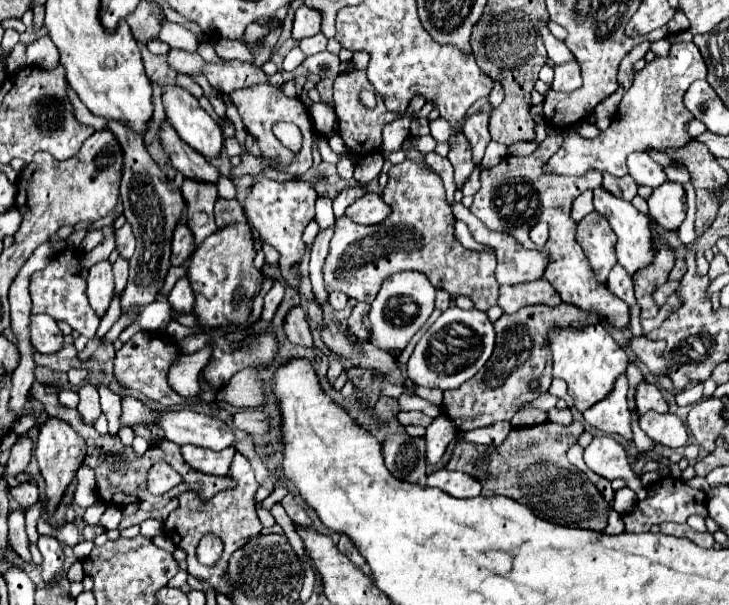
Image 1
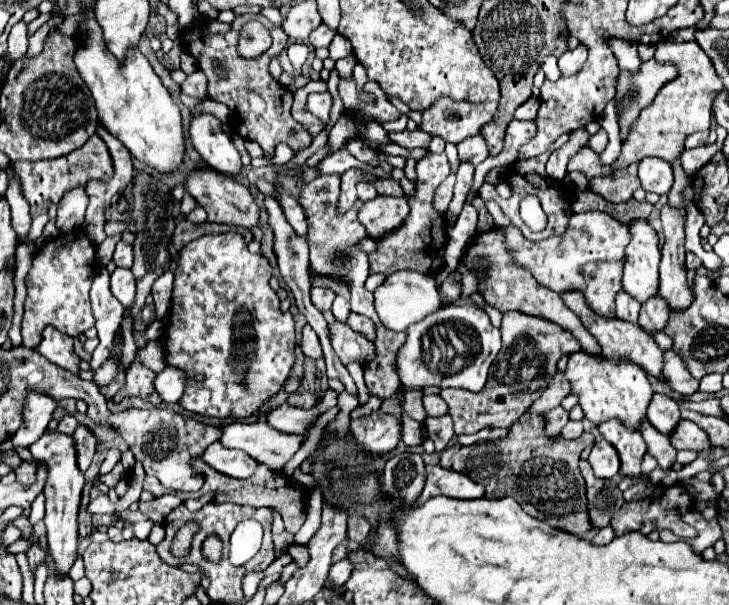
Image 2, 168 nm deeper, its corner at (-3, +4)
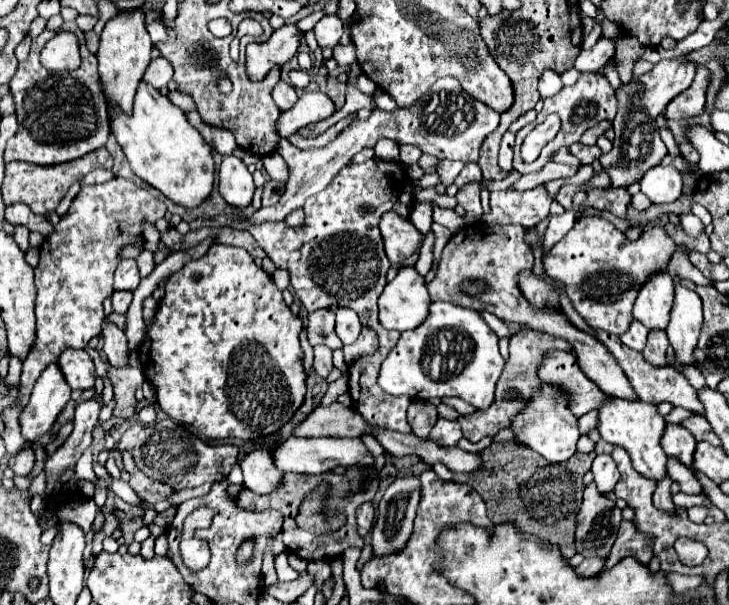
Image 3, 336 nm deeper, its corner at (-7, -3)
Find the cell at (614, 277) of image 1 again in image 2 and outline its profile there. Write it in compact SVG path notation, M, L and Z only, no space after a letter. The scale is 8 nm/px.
M620 290L620 294L616 296L616 316L622 320L628 320L628 322L636 322L638 310L640 310L640 302L636 302L636 298L632 298L630 294L624 294L624 290Z

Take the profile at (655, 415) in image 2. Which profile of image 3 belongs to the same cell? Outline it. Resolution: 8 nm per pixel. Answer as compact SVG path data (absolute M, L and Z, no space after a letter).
M668 425L662 437L662 447L668 457L682 461L690 471L696 471L692 467L692 453L696 451L696 439L684 427Z

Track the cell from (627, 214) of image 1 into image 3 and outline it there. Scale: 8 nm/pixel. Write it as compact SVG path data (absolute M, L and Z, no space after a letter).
M656 273L640 289L634 303L634 319L638 319L648 331L666 329L670 321L670 309L674 301L674 285L668 273Z

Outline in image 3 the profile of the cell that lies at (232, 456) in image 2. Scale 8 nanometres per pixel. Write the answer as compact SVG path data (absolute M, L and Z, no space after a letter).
M270 447L252 451L250 455L244 457L244 461L240 465L242 465L242 473L244 473L244 483L254 493L270 493L284 479L284 473L280 473L280 469L276 469L276 465L272 461Z

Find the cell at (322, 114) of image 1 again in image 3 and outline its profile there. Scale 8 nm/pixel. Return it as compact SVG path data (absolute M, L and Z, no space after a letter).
M306 91L298 103L280 113L280 121L276 121L276 131L280 133L280 137L290 137L296 133L296 129L302 129L310 123L316 123L316 121L322 121L326 117L330 117L334 113L334 103L320 91Z

